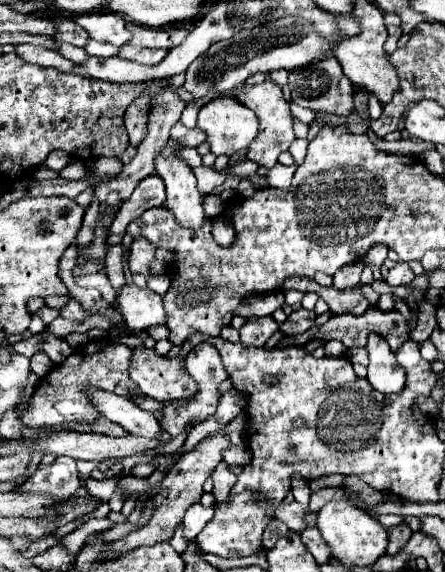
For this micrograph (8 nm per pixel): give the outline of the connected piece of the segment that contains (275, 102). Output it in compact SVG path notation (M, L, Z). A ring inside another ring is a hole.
M264 80L262 84L256 84L254 88L250 88L248 92L242 92L240 102L244 106L248 106L260 120L260 132L258 136L252 140L250 148L248 148L248 158L258 162L260 166L268 166L272 168L278 162L278 154L288 150L290 144L294 142L294 130L292 130L292 114L290 114L290 104L284 100L282 90L272 82L272 80Z

